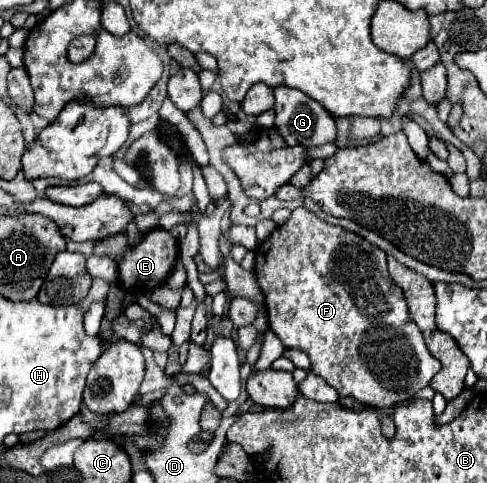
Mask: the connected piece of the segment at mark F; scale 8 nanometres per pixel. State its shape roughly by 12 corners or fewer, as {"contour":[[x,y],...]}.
{"contour":[[299,207],[255,251],[271,329],[387,409],[441,363],[387,253]]}

